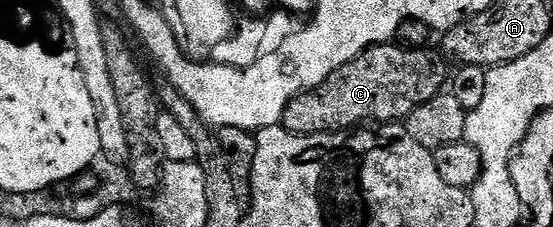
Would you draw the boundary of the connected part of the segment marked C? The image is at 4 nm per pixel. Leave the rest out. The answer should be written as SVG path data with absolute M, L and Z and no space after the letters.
M398 43L373 45L349 63L337 67L325 83L315 89L304 88L287 104L281 115L282 128L296 133L298 137L308 137L318 133L345 133L358 130L368 123L402 122L421 103L429 103L438 93L444 92L449 81L448 62L434 48L405 49Z

